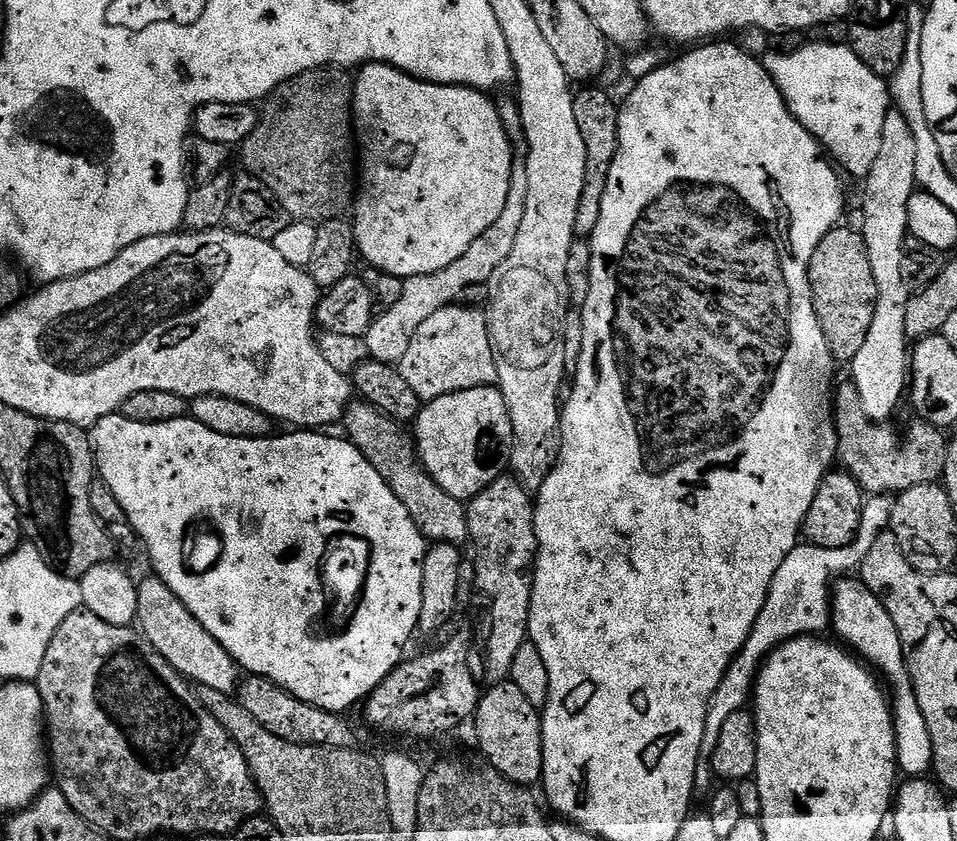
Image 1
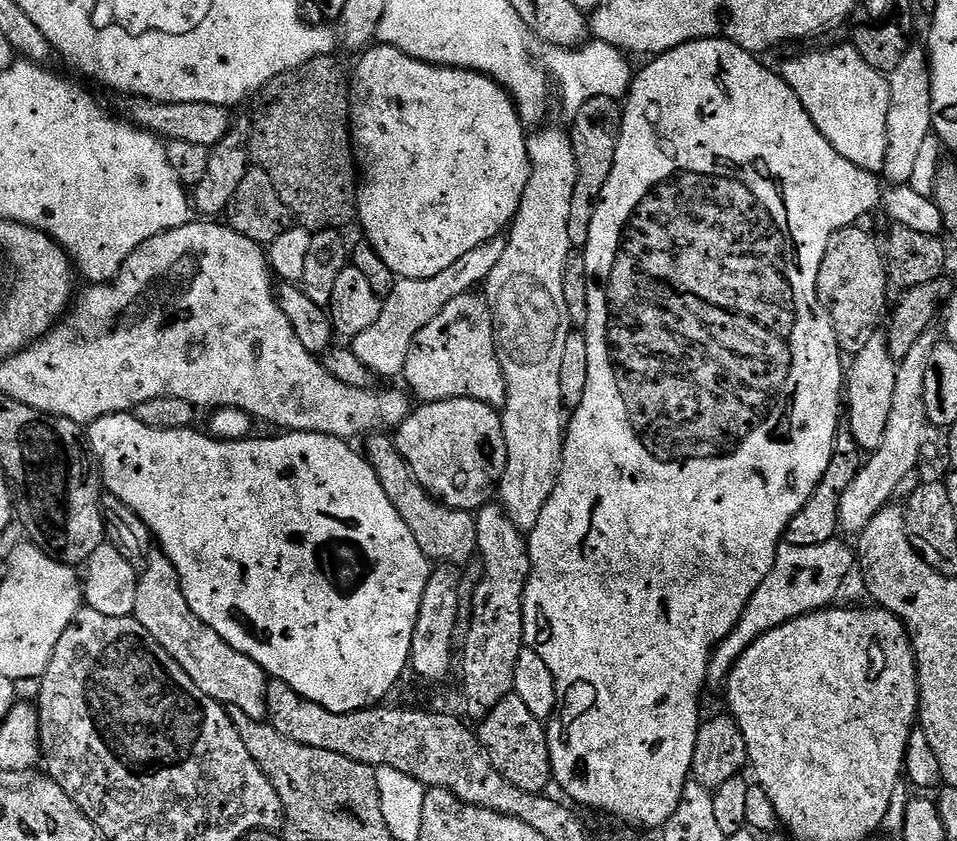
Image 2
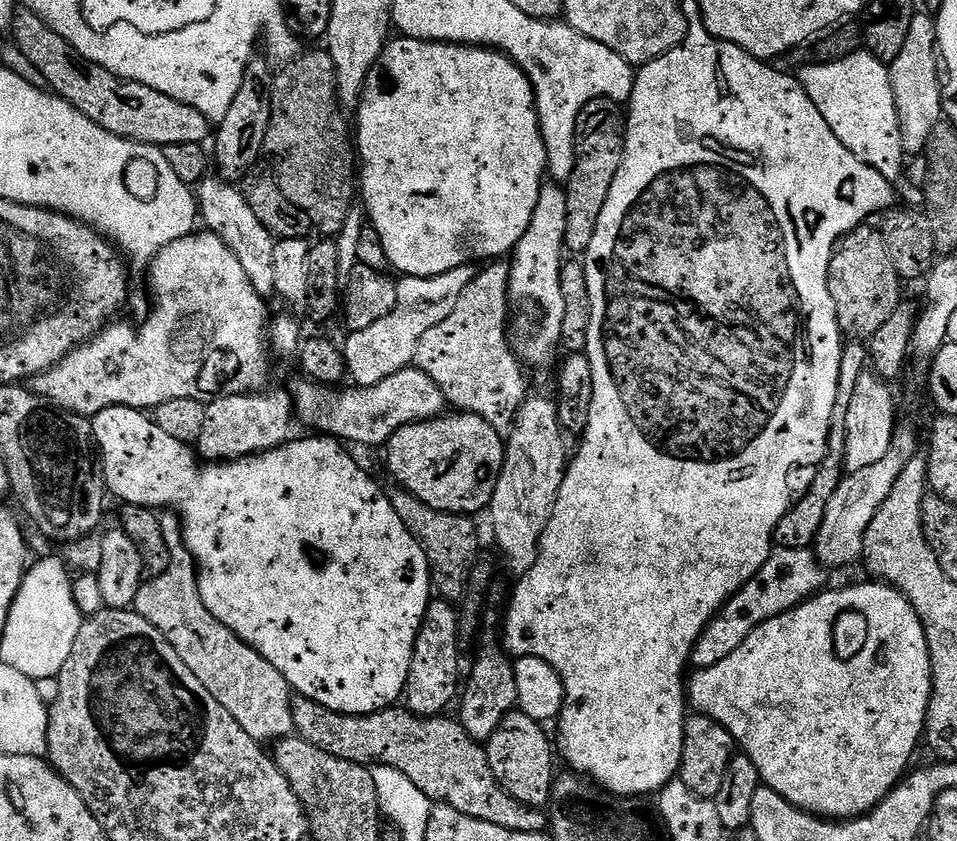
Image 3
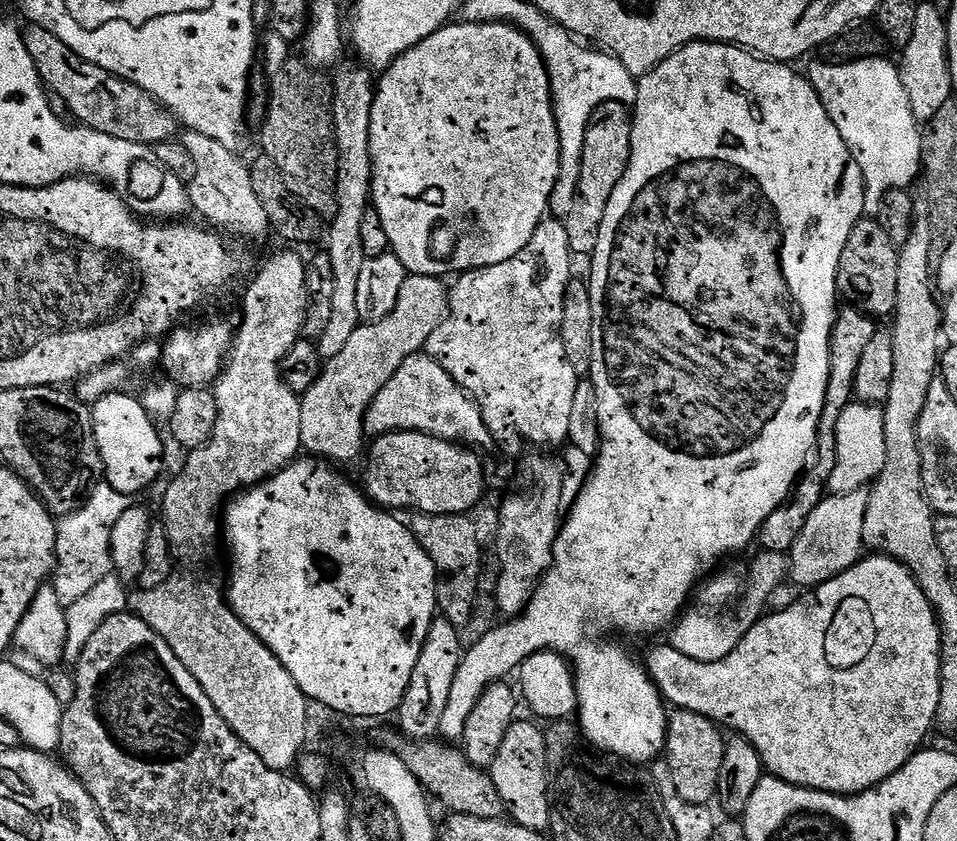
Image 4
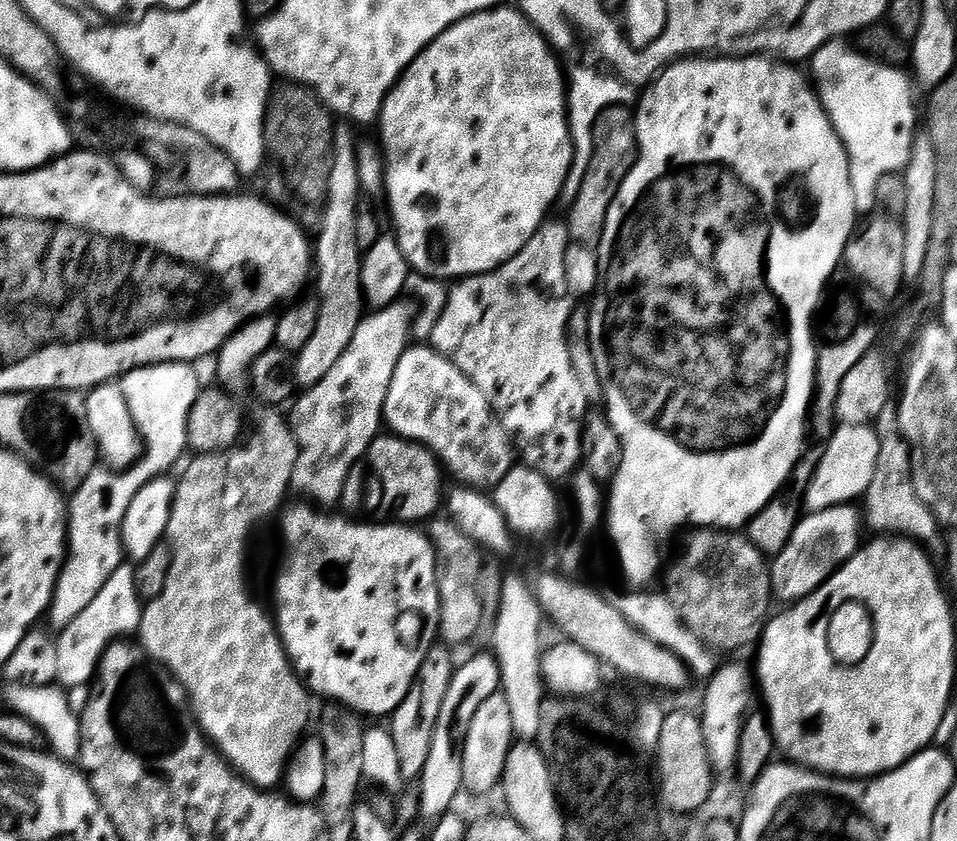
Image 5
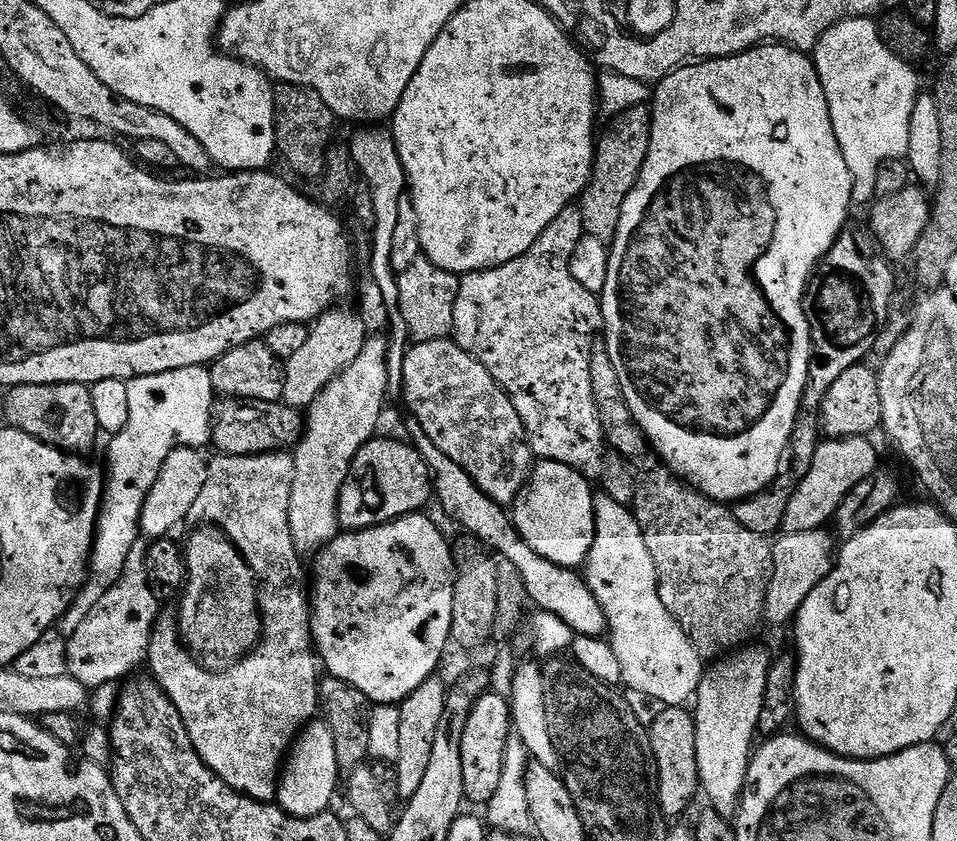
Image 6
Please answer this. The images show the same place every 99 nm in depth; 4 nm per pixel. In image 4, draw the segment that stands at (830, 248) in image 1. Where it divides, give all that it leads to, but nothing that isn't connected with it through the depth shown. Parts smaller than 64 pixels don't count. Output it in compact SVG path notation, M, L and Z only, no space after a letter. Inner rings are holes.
M861 218L850 230L850 238L846 238L846 250L842 250L842 258L836 275L836 290L844 296L849 305L860 309L866 316L881 318L891 317L896 311L898 302L898 245L890 238L879 219Z

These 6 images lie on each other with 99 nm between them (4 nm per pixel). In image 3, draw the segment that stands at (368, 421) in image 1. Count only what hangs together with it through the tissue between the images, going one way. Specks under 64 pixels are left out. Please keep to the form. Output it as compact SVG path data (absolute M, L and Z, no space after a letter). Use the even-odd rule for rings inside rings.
M399 486L389 487L387 493L390 506L394 506L394 514L402 518L402 526L410 530L410 534L426 554L432 574L432 586L438 593L439 599L449 602L463 600L472 568L478 559L475 519L472 516L436 512L418 498L414 498L414 494Z

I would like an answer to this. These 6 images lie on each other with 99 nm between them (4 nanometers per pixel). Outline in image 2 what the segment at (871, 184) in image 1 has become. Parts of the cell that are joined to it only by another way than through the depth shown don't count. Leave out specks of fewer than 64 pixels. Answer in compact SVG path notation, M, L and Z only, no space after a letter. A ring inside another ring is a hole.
M909 47L907 54L894 66L892 72L887 73L888 89L890 90L890 110L886 118L888 127L888 145L886 146L886 162L882 173L883 179L889 180L889 185L904 186L907 185L910 174L914 174L914 166L918 159L918 154L922 150L922 142L933 135L932 130L932 79L930 77L930 65L928 62L928 53L923 47ZM880 334L870 338L870 342L866 342L851 360L846 372L846 427L852 433L853 442L865 453L872 454L885 437L898 362L890 354L887 339Z

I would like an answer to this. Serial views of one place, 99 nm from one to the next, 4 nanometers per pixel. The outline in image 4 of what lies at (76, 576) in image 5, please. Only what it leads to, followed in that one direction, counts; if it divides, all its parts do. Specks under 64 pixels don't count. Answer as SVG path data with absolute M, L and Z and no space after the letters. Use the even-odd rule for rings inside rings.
M107 482L97 483L89 497L79 510L63 517L57 523L55 538L56 564L50 578L50 584L64 604L72 603L89 590L92 590L100 580L111 575L112 537L114 525L122 518L130 506L129 499L121 492L114 490Z

